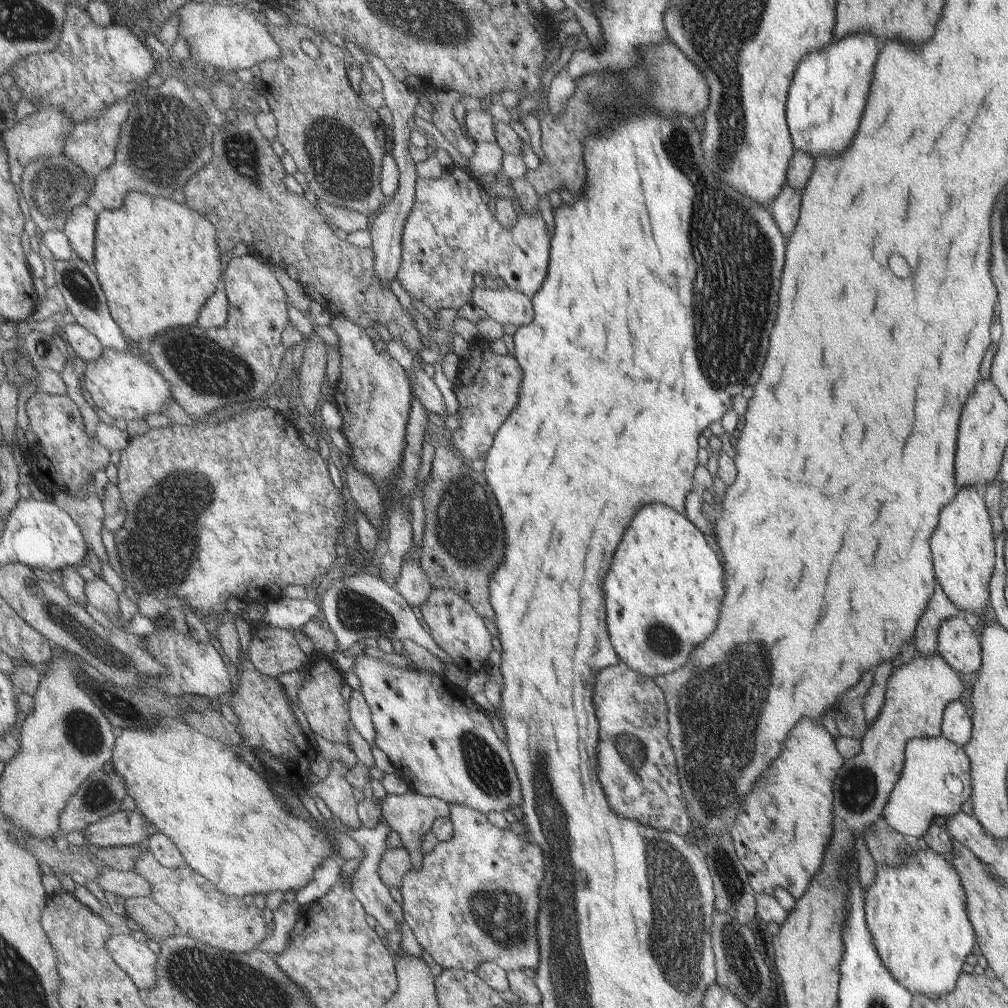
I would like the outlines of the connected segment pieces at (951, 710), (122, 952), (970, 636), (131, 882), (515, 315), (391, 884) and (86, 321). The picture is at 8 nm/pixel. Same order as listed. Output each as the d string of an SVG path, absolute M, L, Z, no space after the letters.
M958 699L946 706L945 712L942 714L941 732L943 738L962 748L969 741L971 720Z
M131 934L111 935L106 950L115 963L137 984L139 990L157 985L158 954Z
M963 617L947 618L939 624L936 652L959 674L977 673L981 666L981 640Z
M103 868L93 881L103 891L113 892L115 895L122 896L125 899L149 897L152 894L150 883L134 870L122 871Z
M505 285L503 288L487 287L471 290L471 306L482 314L492 318L499 324L514 324L516 327L529 324L534 318L533 302L526 294L523 294L519 289Z
M403 847L385 848L378 862L378 877L388 889L399 889L403 875L411 868L409 856Z
M73 255L71 259L52 258L55 268L58 289L62 292L70 312L75 316L76 322L81 323L87 330L95 333L103 343L105 349L127 351L127 338L119 323L113 318L108 300L99 282L97 273L91 265L85 263L80 256Z

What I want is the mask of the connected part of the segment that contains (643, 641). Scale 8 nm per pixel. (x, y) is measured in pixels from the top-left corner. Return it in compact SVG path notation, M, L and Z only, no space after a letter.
M651 504L627 530L619 554L615 554L615 570L607 578L607 622L611 622L611 642L619 650L619 661L634 672L655 678L681 668L687 654L701 644L717 624L721 604L721 566L713 550L705 544L695 526L667 506Z

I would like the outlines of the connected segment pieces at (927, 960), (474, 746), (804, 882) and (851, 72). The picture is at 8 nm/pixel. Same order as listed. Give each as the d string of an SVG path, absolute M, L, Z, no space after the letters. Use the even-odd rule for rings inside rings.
M916 848L916 854L900 868L877 867L875 881L865 897L866 926L873 939L882 966L901 986L913 995L922 995L931 1001L942 995L953 994L958 982L961 966L967 954L973 950L973 934L969 916L965 912L965 894L961 880L952 864L945 862L942 855L934 854L929 848Z
M361 651L353 652L351 671L359 681L359 689L369 706L375 731L374 745L387 756L394 772L411 790L441 799L446 803L462 804L488 816L488 812L502 812L519 806L521 786L513 760L503 742L495 736L489 720L460 688L437 674L417 670L404 670L371 658Z
M809 720L795 726L795 734L787 738L787 750L775 758L775 766L767 768L754 783L754 792L744 801L743 814L729 831L735 855L747 874L747 883L754 894L772 897L776 888L786 890L793 899L799 899L808 888L810 879L820 868L824 849L832 830L832 783L837 770L844 764L831 736Z
M857 34L827 46L819 54L811 54L811 58L803 58L803 66L799 66L799 78L793 79L786 97L786 123L791 128L791 142L795 142L794 150L811 154L811 158L831 158L833 154L841 154L853 140L857 122L861 118L861 110L865 104L865 96L869 92L871 70L877 58L877 42L867 34Z

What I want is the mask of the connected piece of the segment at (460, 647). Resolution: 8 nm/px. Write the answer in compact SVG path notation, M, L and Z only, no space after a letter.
M430 587L428 597L418 606L423 622L429 628L433 643L440 647L456 669L465 676L475 674L476 669L487 673L491 668L488 657L492 651L491 635L485 629L481 616L470 602L448 587Z

